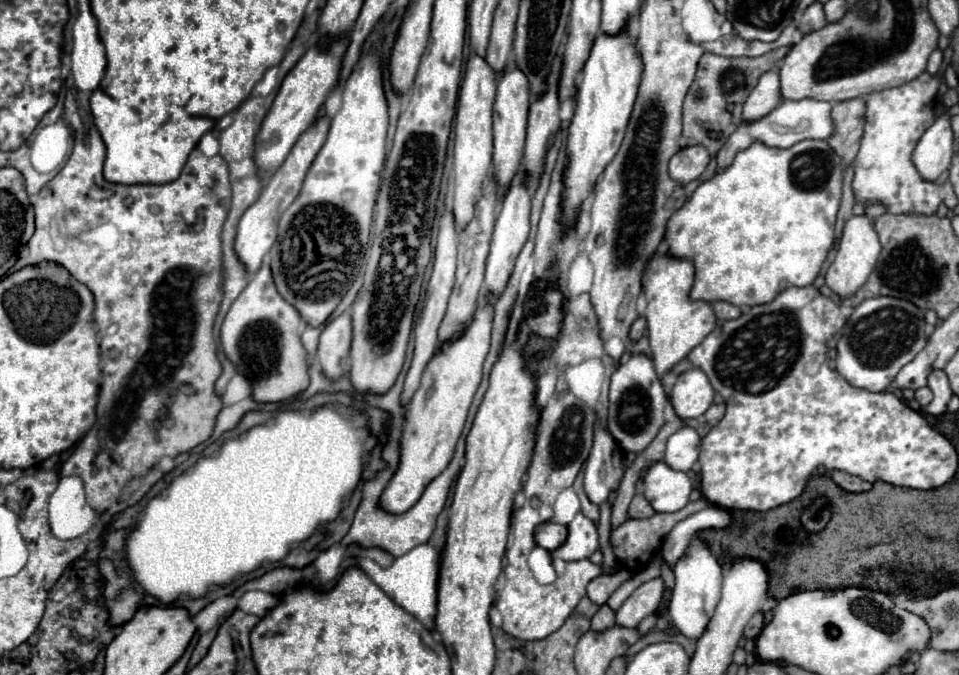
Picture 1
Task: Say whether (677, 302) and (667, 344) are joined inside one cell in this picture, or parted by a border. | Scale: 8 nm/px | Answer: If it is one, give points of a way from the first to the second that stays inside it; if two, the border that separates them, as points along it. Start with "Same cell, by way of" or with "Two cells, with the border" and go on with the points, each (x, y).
Same cell, by way of (671, 323)

